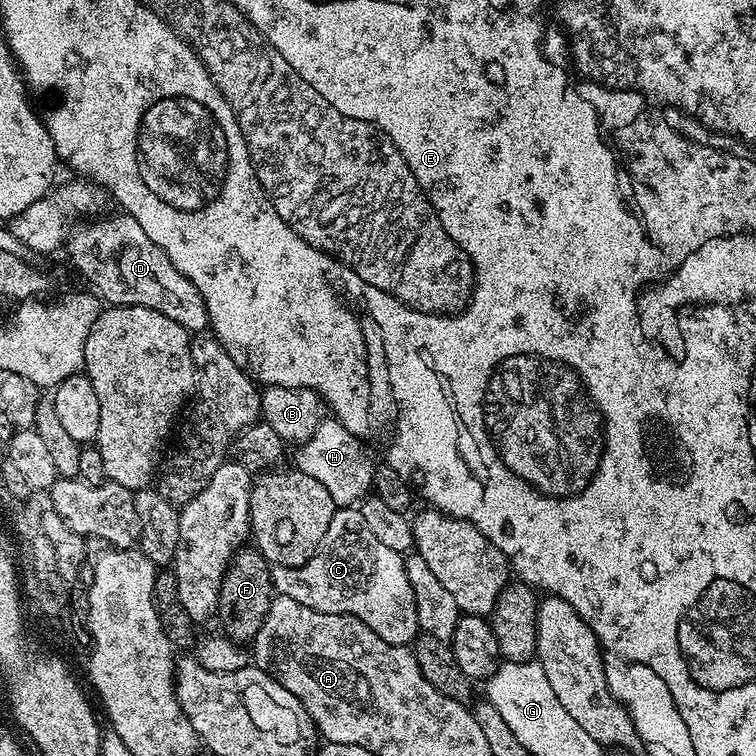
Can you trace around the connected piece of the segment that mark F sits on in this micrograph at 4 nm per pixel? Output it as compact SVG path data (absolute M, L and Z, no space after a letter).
M245 546L232 556L219 587L217 619L221 620L223 633L239 644L251 643L261 629L274 599L272 566L254 546Z

